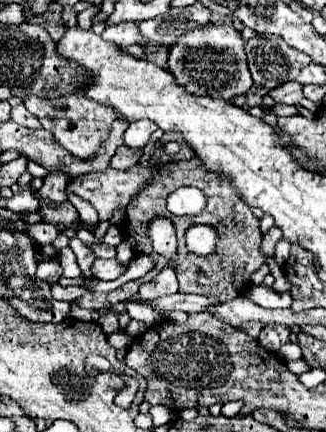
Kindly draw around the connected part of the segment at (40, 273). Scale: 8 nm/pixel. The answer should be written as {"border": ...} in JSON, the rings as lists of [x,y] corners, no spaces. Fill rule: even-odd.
{"border":[[[49,260],[49,262],[39,262],[37,264],[37,278],[41,278],[43,282],[55,284],[61,278],[61,266],[57,260]]]}

